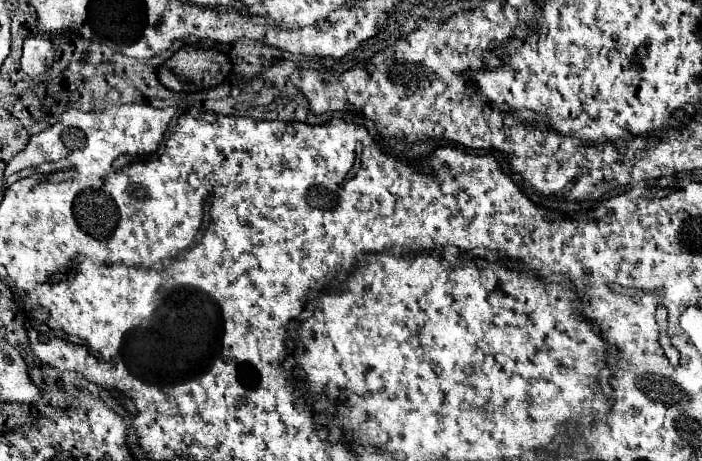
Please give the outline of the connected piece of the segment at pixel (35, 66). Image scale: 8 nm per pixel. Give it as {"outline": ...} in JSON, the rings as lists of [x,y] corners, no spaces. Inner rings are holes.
{"outline":[[[31,36],[25,40],[21,56],[21,68],[25,74],[41,76],[51,68],[57,50],[51,38],[53,36]]]}

